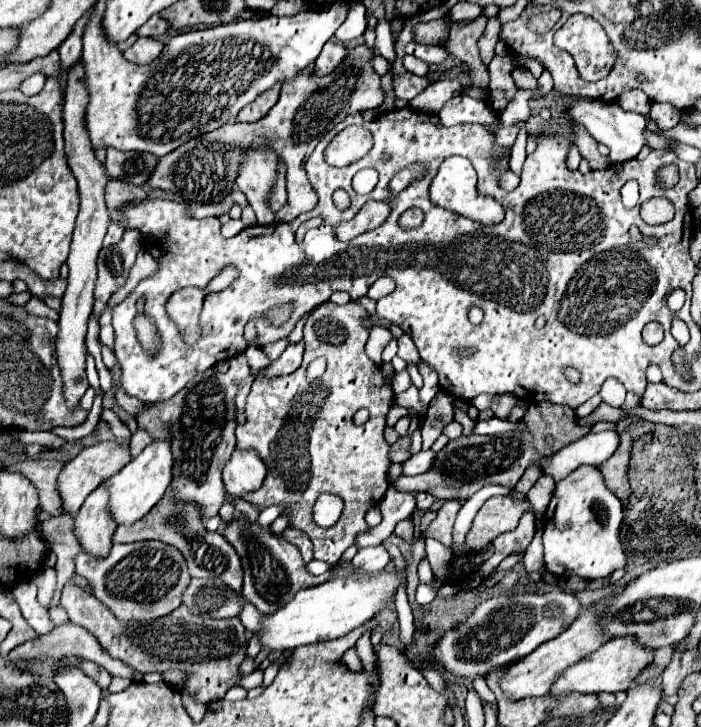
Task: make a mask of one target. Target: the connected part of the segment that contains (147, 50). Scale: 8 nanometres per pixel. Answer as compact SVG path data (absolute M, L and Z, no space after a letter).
M139 37L139 39L135 41L135 45L129 47L123 55L125 55L125 59L131 61L131 63L147 65L147 63L151 63L153 59L157 59L157 57L161 55L163 47L165 47L165 45L163 45L161 41L157 41L157 39Z

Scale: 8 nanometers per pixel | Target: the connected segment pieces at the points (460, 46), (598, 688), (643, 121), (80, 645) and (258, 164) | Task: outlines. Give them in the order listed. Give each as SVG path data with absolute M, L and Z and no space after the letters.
M479 15L469 23L451 23L447 39L447 51L468 66L471 81L477 87L489 85L487 67L483 65L477 51L477 39L481 37L485 23L487 23L485 15Z
M633 637L611 639L609 643L605 643L603 647L599 647L591 655L587 655L583 661L567 667L567 671L563 671L563 675L559 675L559 679L555 679L555 683L551 685L549 695L553 695L557 699L563 699L569 693L595 695L595 693L601 693L601 691L607 691L607 693L627 691L631 681L653 661L653 655L655 655L655 651L639 647Z
M575 99L569 107L569 121L581 123L587 127L587 131L593 135L595 141L607 145L611 149L609 159L613 163L623 163L629 159L635 159L643 147L647 147L645 129L647 129L647 117L631 111L623 111L617 103L603 103L603 101L589 101L589 99Z
M67 623L67 625L61 625L61 627L55 627L51 631L51 635L43 635L31 643L23 643L19 647L15 647L11 653L9 653L9 659L11 661L35 661L35 659L43 659L43 657L83 657L83 659L89 659L101 667L105 667L111 675L117 675L117 677L125 677L125 679L131 679L133 681L133 675L135 675L135 669L131 669L129 665L125 665L123 661L119 659L113 659L111 655L107 655L107 651L103 651L103 647L99 645L99 641L85 629L85 627L79 627L79 625L73 625L73 623Z
M265 143L263 147L265 151L257 151L253 147L247 149L235 185L247 195L249 205L255 209L258 224L269 225L274 221L275 214L265 205L265 201L275 183L277 159Z

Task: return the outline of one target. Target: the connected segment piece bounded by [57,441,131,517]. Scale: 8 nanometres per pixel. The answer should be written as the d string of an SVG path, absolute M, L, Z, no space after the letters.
M103 441L103 443L97 443L97 445L83 449L75 459L65 463L65 467L63 467L63 471L59 473L59 479L57 479L57 491L59 491L59 497L63 501L63 513L69 513L69 515L75 517L79 507L87 499L87 495L91 491L95 491L111 475L121 471L129 461L131 461L129 447L123 447L117 441Z

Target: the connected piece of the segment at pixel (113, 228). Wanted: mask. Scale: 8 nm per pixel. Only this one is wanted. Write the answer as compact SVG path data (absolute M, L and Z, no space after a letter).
M111 221L109 229L107 229L107 235L105 235L105 241L103 241L103 247L109 247L109 245L117 243L117 241L121 239L123 231L125 231L125 229L123 229L123 227L121 227L117 221Z

